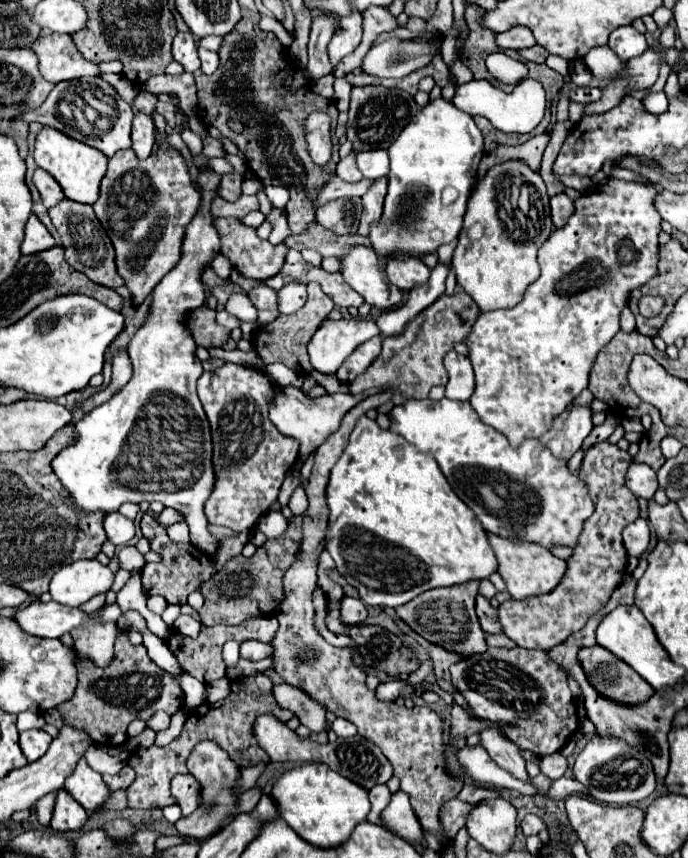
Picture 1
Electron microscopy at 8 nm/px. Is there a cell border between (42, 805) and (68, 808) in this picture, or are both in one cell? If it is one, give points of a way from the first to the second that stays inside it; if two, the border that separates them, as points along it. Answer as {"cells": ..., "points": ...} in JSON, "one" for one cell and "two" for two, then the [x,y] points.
{"cells":"two","points":[[49,829],[58,791]]}

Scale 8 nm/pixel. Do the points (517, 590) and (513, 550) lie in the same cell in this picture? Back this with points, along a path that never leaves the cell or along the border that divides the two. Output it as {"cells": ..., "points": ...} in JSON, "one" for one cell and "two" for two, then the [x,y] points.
{"cells":"one","points":[[518,589]]}

